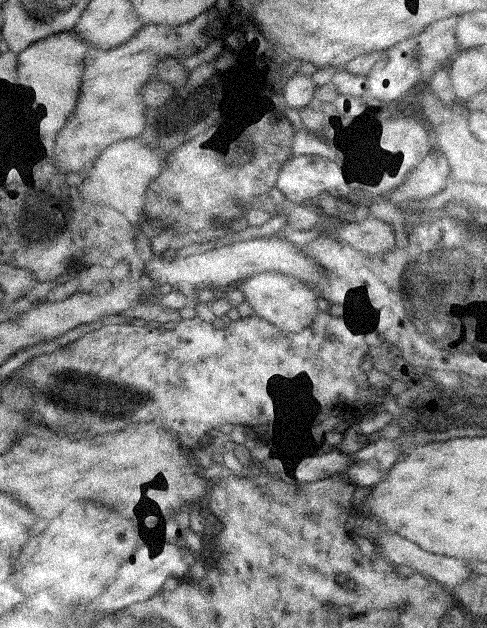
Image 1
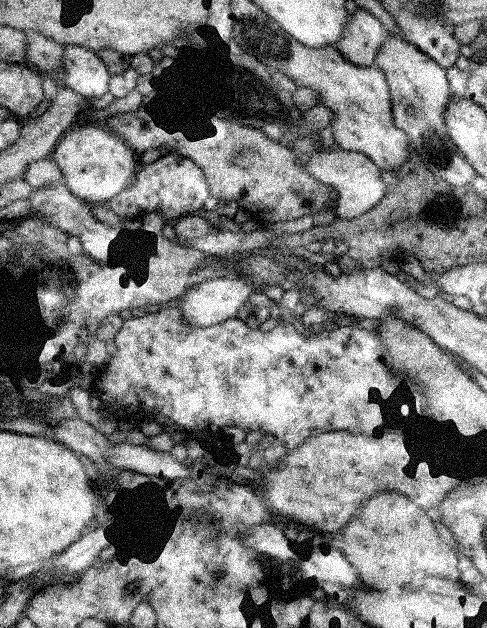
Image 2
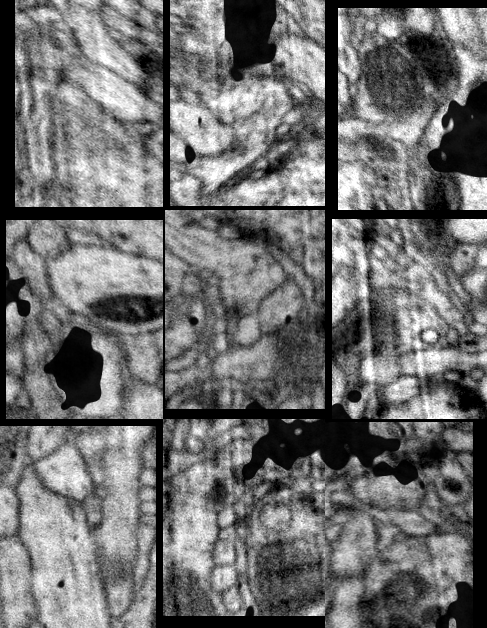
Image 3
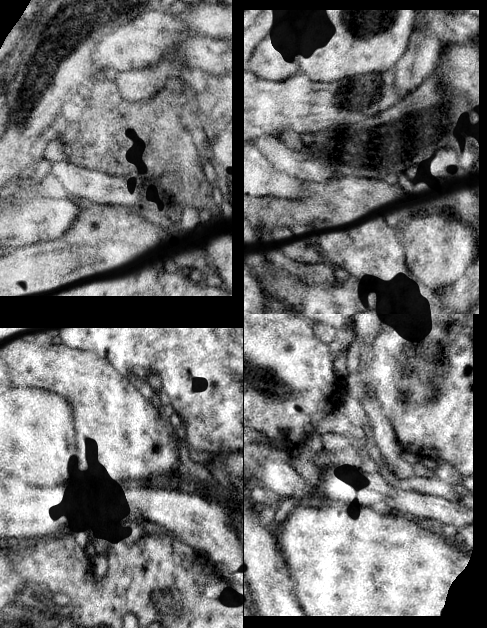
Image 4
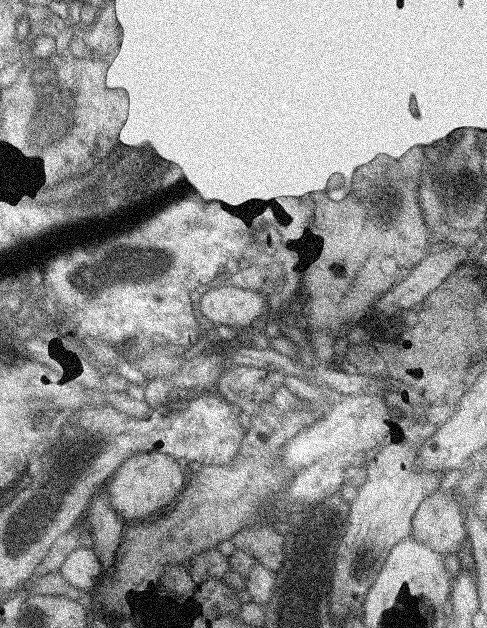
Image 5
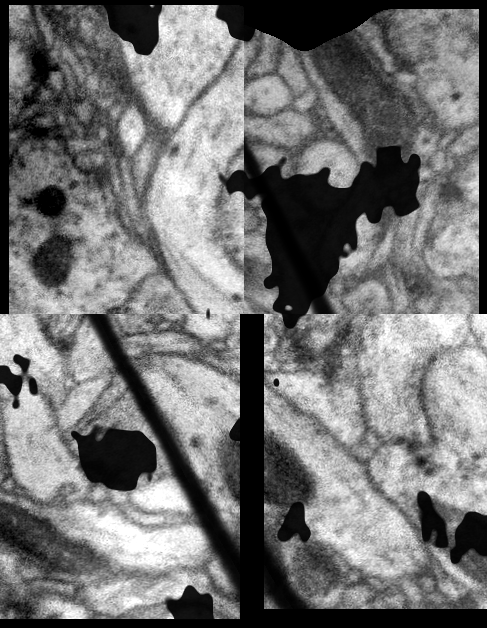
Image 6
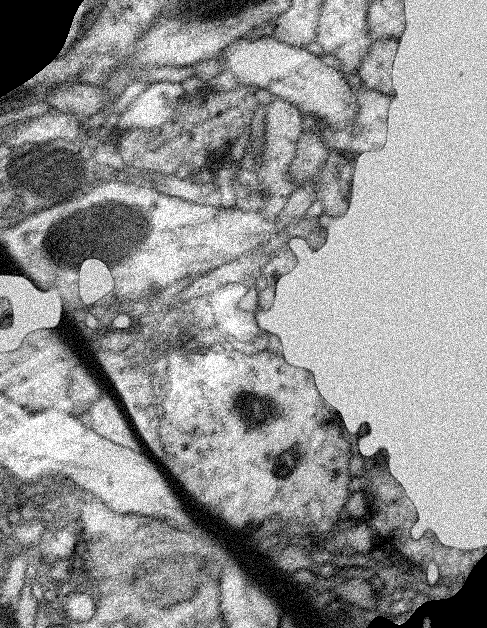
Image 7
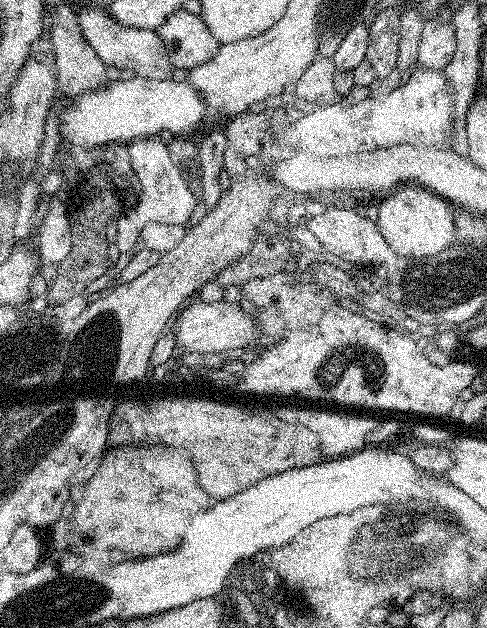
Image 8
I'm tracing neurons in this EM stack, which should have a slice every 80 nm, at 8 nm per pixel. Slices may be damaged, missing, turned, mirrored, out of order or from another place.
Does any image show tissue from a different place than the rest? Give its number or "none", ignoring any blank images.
3

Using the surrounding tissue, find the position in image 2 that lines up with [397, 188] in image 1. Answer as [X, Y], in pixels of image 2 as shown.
[84, 190]

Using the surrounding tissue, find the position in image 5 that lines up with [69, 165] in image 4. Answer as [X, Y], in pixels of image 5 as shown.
[470, 260]

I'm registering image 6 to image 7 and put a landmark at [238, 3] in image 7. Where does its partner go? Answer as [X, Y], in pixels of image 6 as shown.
[16, 520]

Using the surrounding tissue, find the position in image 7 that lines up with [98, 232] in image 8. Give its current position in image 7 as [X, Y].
[195, 138]

